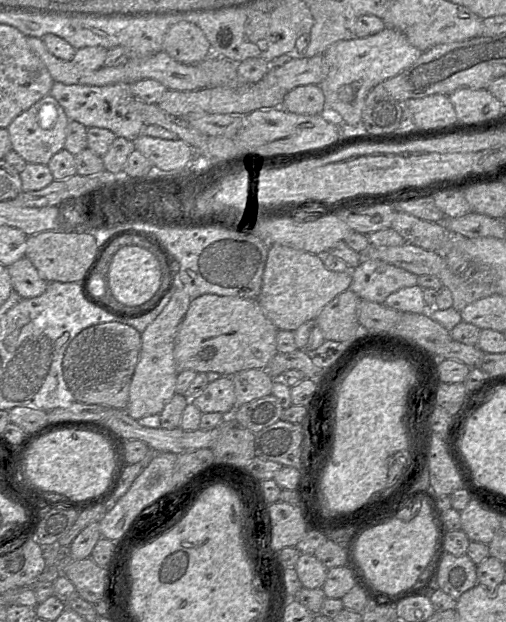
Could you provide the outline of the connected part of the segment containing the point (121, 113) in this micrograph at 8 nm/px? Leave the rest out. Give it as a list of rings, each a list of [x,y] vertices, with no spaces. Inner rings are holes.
[[[54,82],[49,95],[56,99],[70,121],[79,122],[86,128],[98,127],[108,129],[112,131],[116,137],[123,137],[130,141],[134,141],[141,134],[165,140],[178,139],[174,133],[160,126],[147,125],[144,127],[141,116],[135,111],[135,97],[130,91],[130,84],[116,83],[104,86],[91,86],[79,84],[68,85],[61,82]]]

